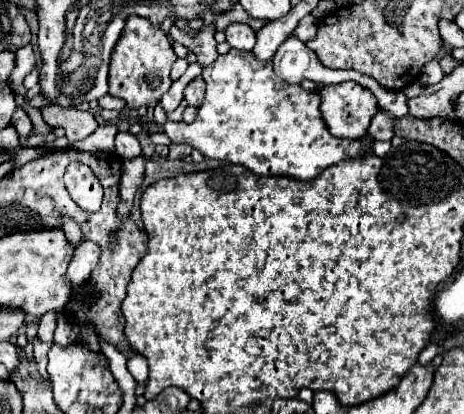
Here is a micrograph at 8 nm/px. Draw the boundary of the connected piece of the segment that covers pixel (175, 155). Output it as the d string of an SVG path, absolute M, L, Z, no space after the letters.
M172 143L172 145L170 145L168 159L182 159L182 157L190 155L190 151L192 151L190 145L184 145L184 143Z

